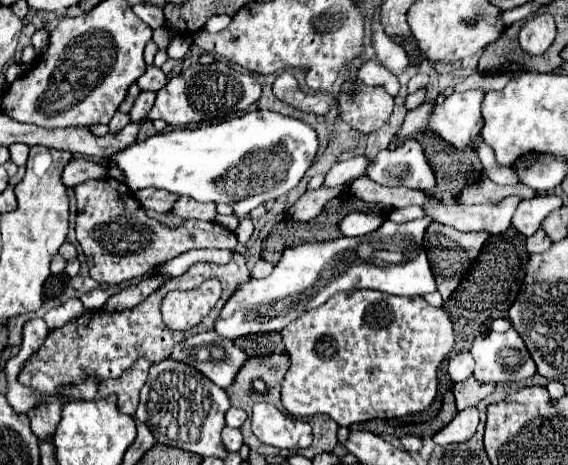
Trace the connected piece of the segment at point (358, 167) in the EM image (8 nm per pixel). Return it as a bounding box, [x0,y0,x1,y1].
[325,156,371,186]

